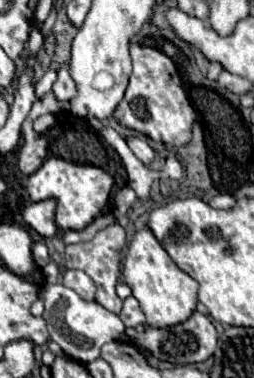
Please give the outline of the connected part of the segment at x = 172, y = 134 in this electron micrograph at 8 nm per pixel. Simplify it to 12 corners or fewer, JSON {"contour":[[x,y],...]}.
{"contour":[[131,44],[115,110],[121,126],[169,146],[191,140],[195,110],[175,64]]}

